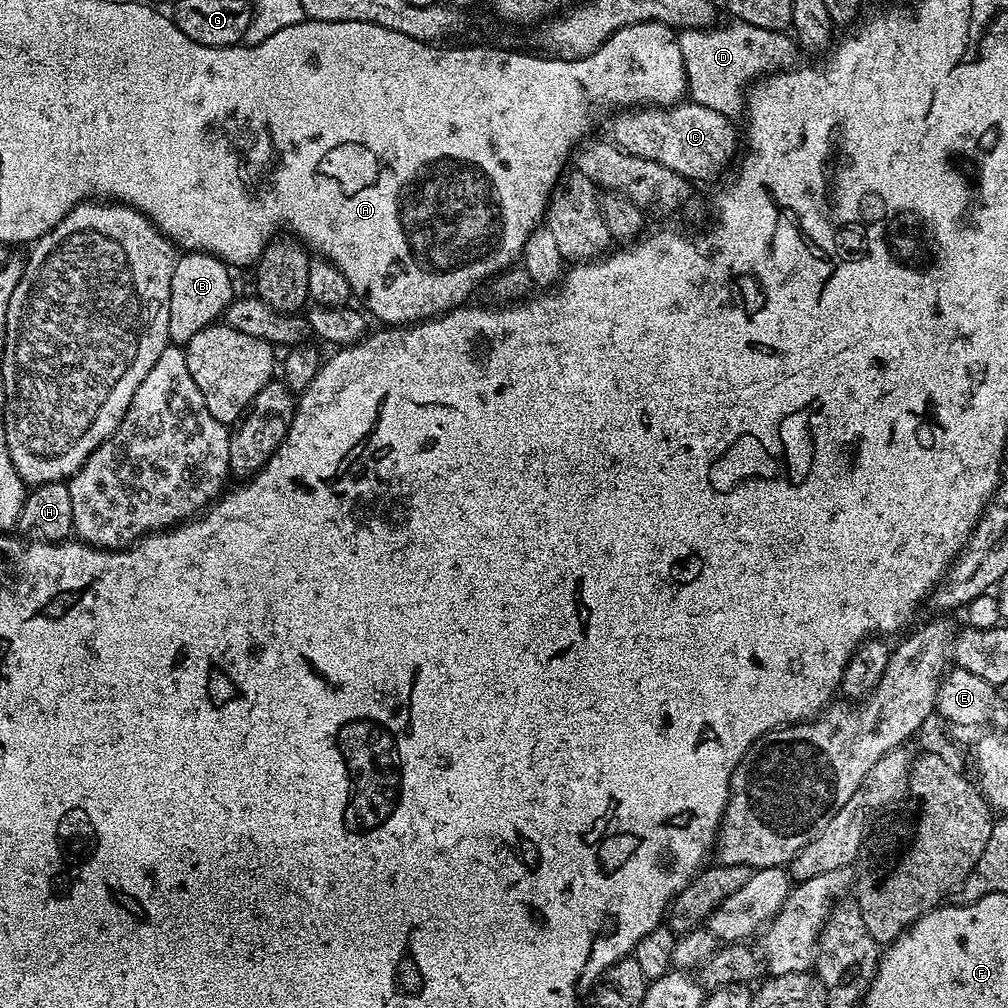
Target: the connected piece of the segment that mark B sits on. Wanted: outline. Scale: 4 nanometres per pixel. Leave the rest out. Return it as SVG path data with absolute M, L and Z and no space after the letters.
M184 252L177 255L170 278L169 341L176 346L187 346L198 330L208 328L223 317L234 299L229 265L217 256L205 252Z

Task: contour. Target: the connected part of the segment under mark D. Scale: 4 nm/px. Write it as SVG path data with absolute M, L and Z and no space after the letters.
M739 20L709 29L683 29L678 35L679 49L686 68L689 97L695 104L717 110L729 118L743 113L746 85L775 72L787 71L797 60L797 45L785 31L765 30Z

